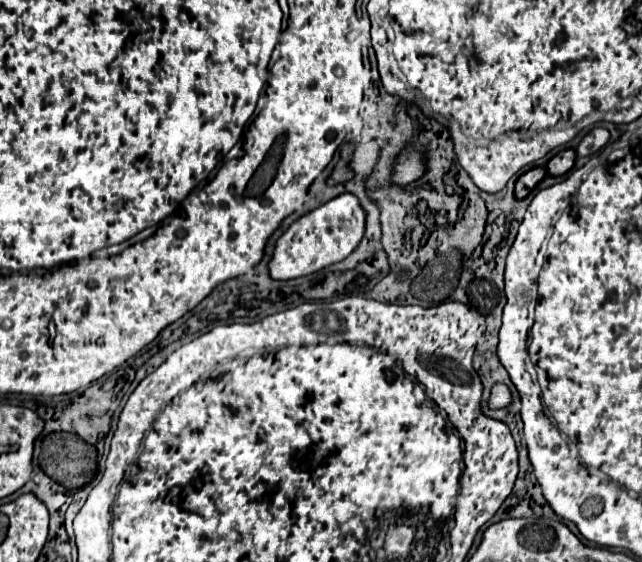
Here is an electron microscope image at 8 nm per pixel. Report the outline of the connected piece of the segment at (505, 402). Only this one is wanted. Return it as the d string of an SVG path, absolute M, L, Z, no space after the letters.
M496 383L490 390L490 398L488 398L488 406L490 410L500 410L512 404L512 394L506 384Z

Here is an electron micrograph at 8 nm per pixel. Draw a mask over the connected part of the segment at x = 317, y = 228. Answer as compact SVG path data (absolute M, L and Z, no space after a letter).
M342 194L320 208L304 214L290 224L288 230L276 240L274 254L268 262L268 274L274 280L292 280L318 272L330 264L344 260L362 240L364 234L364 210L354 194Z

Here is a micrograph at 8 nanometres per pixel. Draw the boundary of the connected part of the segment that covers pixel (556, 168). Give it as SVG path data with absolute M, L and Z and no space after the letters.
M572 148L558 152L558 154L548 162L548 174L552 174L552 176L562 176L562 174L566 174L566 172L574 166L574 160L576 160L576 152L574 152Z

